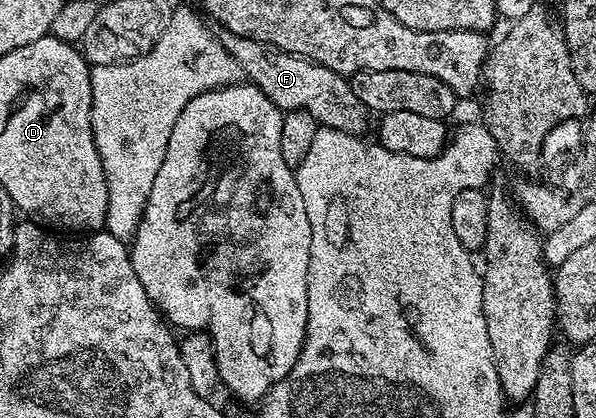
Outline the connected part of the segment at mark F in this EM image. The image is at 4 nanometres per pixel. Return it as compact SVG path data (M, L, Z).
M220 29L217 37L229 56L237 60L242 77L250 85L261 88L261 92L265 92L265 96L269 96L269 100L273 100L280 110L304 110L315 118L320 127L328 126L352 136L364 133L362 130L367 126L368 108L357 100L357 96L353 96L351 83L344 75L310 62L299 54L285 52L271 42L249 40L225 29Z

